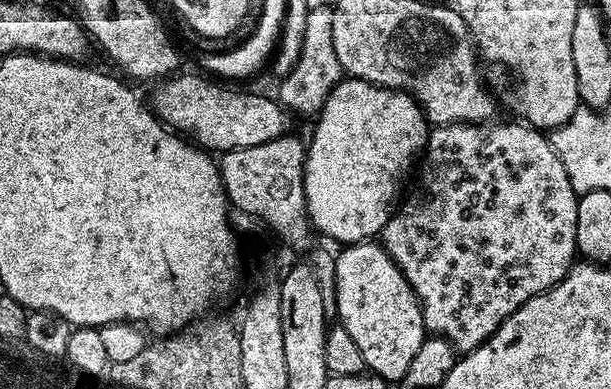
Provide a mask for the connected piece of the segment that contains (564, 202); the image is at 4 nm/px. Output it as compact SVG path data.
M514 121L507 122L504 126L478 122L454 122L448 126L434 127L428 133L427 145L421 155L421 165L417 170L419 183L416 184L415 191L411 195L408 193L402 199L401 205L387 221L381 235L383 249L395 261L397 268L401 268L405 280L409 280L413 292L419 298L419 306L423 310L424 331L430 332L437 338L446 338L447 343L459 352L476 350L486 338L492 338L502 322L513 312L517 312L517 308L521 308L525 300L533 300L533 296L545 292L550 286L556 286L577 262L575 241L577 240L579 195L573 190L569 173L565 170L558 152L551 146L548 135L522 121Z

